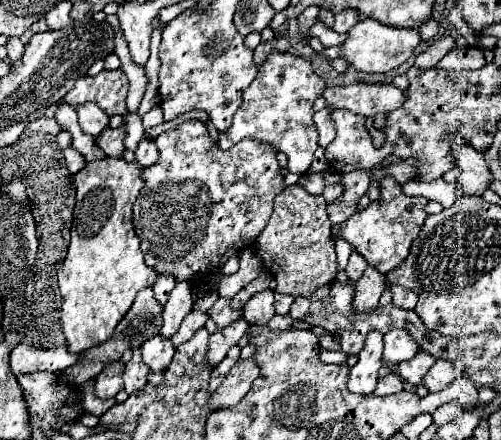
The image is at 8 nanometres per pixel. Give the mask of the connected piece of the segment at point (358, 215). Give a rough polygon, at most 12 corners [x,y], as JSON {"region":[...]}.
{"region":[[391,175],[333,229],[385,275],[407,257],[429,199]]}

